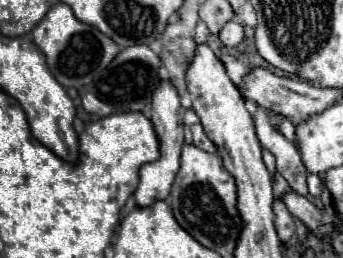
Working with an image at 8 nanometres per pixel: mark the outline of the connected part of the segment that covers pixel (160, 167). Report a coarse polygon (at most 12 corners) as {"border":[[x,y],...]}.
{"border":[[176,87],[152,93],[160,159],[140,167],[138,207],[170,193],[180,167],[186,109]]}

